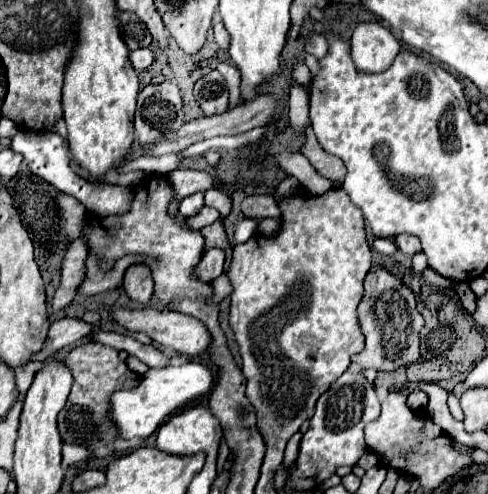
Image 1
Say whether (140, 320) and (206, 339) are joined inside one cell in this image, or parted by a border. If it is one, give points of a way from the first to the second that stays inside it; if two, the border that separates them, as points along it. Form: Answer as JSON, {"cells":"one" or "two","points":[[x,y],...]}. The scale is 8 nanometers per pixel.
{"cells":"one","points":[[171,326]]}

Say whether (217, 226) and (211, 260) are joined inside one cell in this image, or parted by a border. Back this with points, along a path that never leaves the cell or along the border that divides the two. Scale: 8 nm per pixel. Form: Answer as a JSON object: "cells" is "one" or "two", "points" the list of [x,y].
{"cells":"two","points":[[203,252],[209,251],[212,248],[223,249],[223,251],[225,252],[224,272]]}

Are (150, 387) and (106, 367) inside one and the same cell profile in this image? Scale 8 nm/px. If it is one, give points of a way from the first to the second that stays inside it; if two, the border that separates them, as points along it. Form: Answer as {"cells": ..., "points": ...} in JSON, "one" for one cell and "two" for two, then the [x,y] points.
{"cells":"two","points":[[121,440],[118,426],[111,418],[111,396],[121,390],[134,389],[134,387],[141,383],[143,376]]}

